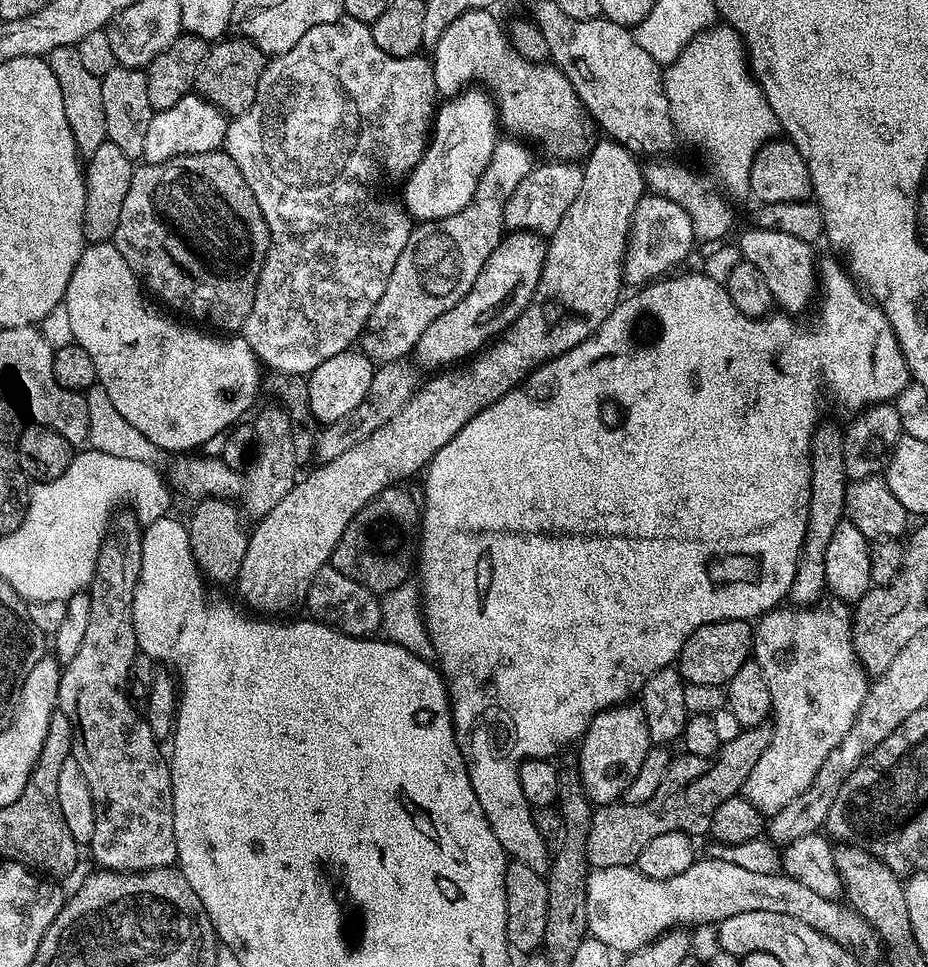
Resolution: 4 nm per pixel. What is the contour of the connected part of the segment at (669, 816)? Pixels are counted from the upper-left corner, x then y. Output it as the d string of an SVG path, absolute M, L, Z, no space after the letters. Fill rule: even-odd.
M767 727L745 728L741 730L733 741L721 743L714 755L707 758L702 756L690 756L680 754L673 759L660 780L658 790L646 802L641 804L629 804L627 802L613 802L597 807L592 814L590 828L584 839L584 855L592 868L609 868L610 866L622 866L627 868L635 865L639 852L658 835L670 831L680 831L689 834L707 833L708 819L712 817L714 810L726 802L726 798L737 795L744 787L744 779L754 770L754 762L766 750L770 732Z

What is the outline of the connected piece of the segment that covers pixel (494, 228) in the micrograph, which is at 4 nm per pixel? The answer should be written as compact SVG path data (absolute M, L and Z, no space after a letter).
M516 138L497 139L494 146L494 154L490 154L490 162L474 190L474 198L462 210L450 216L450 222L446 224L450 234L456 236L456 240L462 244L462 248L468 248L472 252L488 252L494 254L498 242L505 235L504 207L518 182L534 167L534 159L523 148L525 145Z

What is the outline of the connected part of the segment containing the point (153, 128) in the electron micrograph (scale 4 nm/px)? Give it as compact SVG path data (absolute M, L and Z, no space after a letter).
M195 94L184 96L182 102L170 106L170 110L153 112L142 146L143 163L157 164L179 156L217 151L224 143L224 135L229 123L229 117L200 96Z

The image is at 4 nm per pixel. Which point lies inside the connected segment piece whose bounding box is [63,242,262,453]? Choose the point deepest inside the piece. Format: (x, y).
(179, 386)

